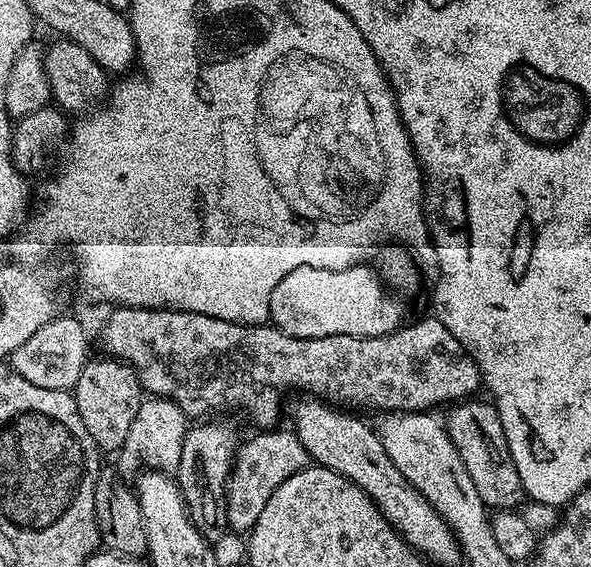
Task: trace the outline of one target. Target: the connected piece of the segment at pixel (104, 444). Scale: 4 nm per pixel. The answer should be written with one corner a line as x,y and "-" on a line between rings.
114,357
103,359
88,358
81,369
81,377
77,377
77,385
73,394
77,401
77,413
81,413
81,421
85,421
85,429
89,429
89,437
104,452
118,452
129,437
129,425
133,425
133,417
137,417
137,409
145,398
145,392
139,386
137,373
128,363

